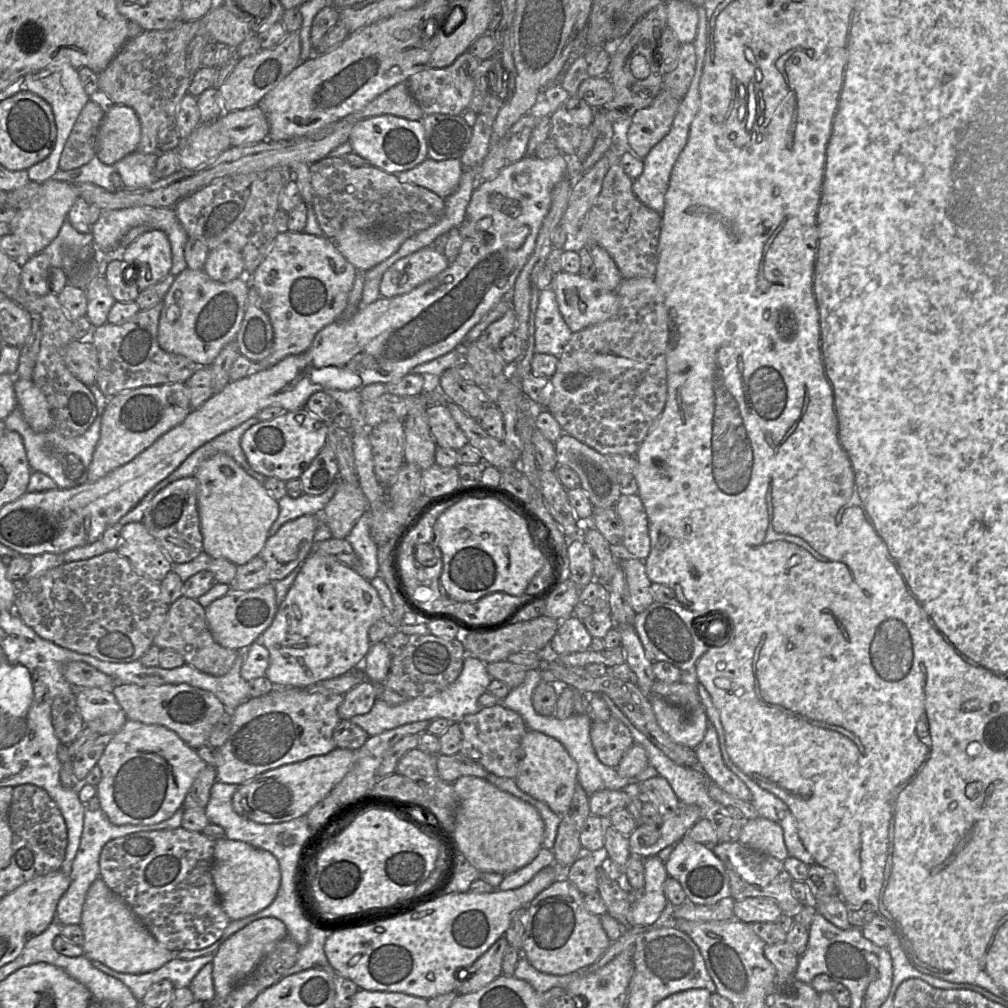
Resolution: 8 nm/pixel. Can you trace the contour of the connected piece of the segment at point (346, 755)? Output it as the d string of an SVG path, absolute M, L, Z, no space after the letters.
M336 747L326 755L265 771L238 786L232 798L233 809L240 816L259 824L288 822L306 816L349 772L354 754L355 751Z

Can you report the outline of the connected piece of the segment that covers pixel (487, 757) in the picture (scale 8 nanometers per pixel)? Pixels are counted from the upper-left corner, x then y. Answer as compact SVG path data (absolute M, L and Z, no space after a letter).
M497 703L482 708L476 714L466 715L458 724L462 733L459 753L480 764L491 774L514 780L521 760L521 741L528 730L522 717Z

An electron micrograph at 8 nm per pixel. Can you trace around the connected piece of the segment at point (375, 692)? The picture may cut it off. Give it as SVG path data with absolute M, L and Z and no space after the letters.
M364 680L343 695L343 702L338 708L340 719L350 720L356 715L367 714L377 698L379 698L379 686Z

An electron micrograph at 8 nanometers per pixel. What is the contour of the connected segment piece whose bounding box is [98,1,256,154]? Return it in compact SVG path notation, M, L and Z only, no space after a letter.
M220 2L203 17L181 23L168 30L146 30L127 42L118 51L108 66L98 74L98 89L103 91L116 105L131 107L137 114L141 124L141 139L137 151L145 154L159 153L158 132L167 126L175 126L179 104L188 93L193 75L186 68L186 48L197 35L205 35L217 44L225 44L237 48L247 37L254 33L247 23L238 19Z

